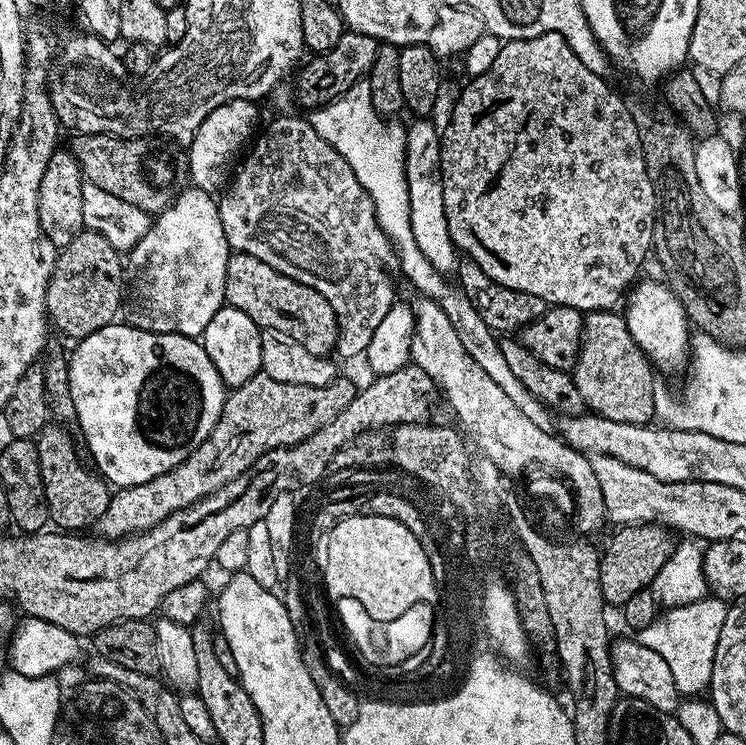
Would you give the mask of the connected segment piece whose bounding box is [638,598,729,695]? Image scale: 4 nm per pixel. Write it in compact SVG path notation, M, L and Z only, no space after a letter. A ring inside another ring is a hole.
M705 598L692 602L690 606L667 609L657 615L653 624L639 629L640 644L666 658L666 666L670 667L671 674L674 675L677 693L698 694L711 685L718 634L722 634L728 610L729 605L725 601Z

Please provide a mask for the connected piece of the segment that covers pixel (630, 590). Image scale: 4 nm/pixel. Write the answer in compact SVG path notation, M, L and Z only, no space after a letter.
M661 524L621 525L616 532L600 552L601 588L604 603L608 606L623 606L634 598L634 594L645 591L654 582L654 574L666 566L666 558L670 558L677 546L675 537L666 534Z

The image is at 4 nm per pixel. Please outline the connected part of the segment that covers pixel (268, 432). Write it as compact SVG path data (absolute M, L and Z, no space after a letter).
M263 371L254 374L250 382L242 382L242 386L225 395L222 414L198 450L174 466L174 470L158 478L150 478L150 482L119 489L110 506L106 506L106 514L96 521L95 531L100 531L97 533L101 537L119 540L158 526L158 522L170 518L170 514L214 494L214 490L238 478L238 474L242 474L262 454L275 448L291 448L293 444L310 438L310 434L322 430L326 422L334 422L334 418L354 402L357 391L358 384L344 378L337 378L326 386L298 386L294 382L274 382L274 378Z

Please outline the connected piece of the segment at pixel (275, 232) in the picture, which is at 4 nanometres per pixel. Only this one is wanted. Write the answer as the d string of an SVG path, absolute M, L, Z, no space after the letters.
M280 116L270 121L262 132L263 128L239 161L226 191L218 200L228 247L232 252L250 254L266 262L266 266L274 266L274 270L318 290L318 294L330 302L340 327L336 352L344 356L367 353L374 330L378 330L382 318L386 318L397 299L392 276L388 273L388 267L394 264L394 249L376 217L376 204L358 182L354 170L350 170L346 158L342 158L330 142L323 140L307 119Z

